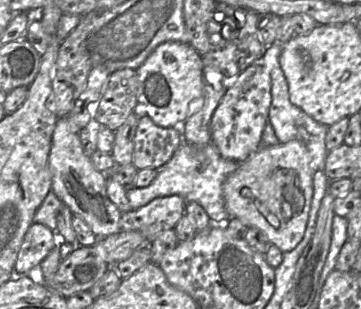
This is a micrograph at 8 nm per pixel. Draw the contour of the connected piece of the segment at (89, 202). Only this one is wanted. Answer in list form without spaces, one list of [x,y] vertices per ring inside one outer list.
[[[66,117],[58,118],[48,159],[52,174],[51,190],[69,207],[73,216],[82,218],[98,238],[105,238],[121,231],[122,212],[107,196],[107,173],[96,170],[91,158],[84,153],[78,134],[69,130]]]

